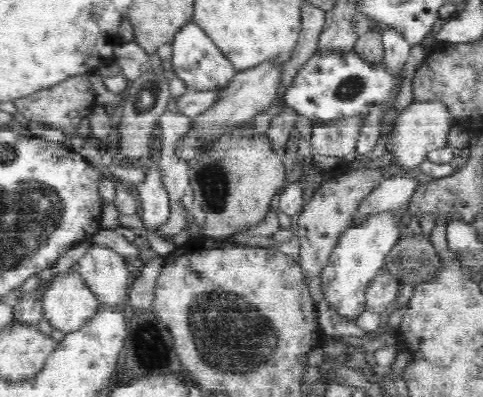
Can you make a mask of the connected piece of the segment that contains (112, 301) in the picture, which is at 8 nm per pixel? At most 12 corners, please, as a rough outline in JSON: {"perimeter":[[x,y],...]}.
{"perimeter":[[92,244],[75,269],[103,307],[127,309],[129,261]]}

